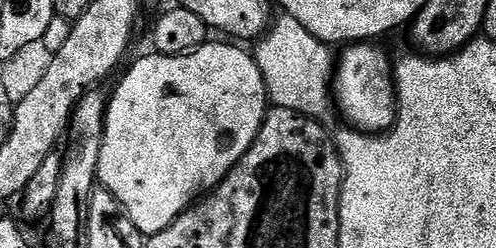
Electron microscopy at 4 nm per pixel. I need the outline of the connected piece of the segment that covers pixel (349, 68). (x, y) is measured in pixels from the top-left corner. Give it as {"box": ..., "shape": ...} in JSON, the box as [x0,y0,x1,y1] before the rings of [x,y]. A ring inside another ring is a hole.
{"box":[331,43,397,133],"shape":[[[353,43],[344,50],[345,54],[340,54],[335,65],[335,76],[333,88],[331,90],[336,108],[339,113],[345,116],[346,126],[358,129],[360,133],[384,133],[393,128],[393,123],[397,119],[397,91],[393,80],[394,62],[389,62],[389,57],[381,49],[376,49],[373,43]]]}

